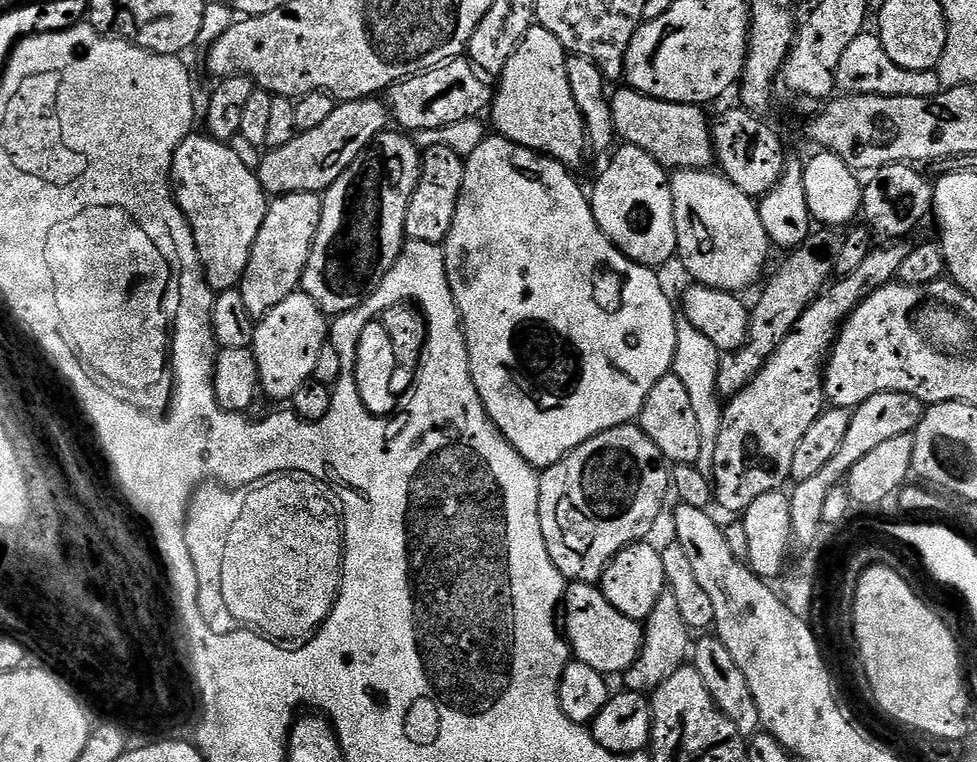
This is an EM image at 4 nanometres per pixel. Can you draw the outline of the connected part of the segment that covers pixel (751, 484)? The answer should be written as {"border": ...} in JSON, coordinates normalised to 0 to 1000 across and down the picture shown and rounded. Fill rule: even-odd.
{"border":[[[925,318],[894,324],[874,360],[859,364],[836,388],[821,417],[817,417],[800,454],[788,465],[780,486],[776,486],[773,496],[740,531],[738,568],[735,570],[727,626],[734,663],[738,661],[745,672],[760,675],[772,654],[801,642],[801,635],[808,634],[813,591],[817,591],[817,580],[821,580],[825,564],[833,559],[845,534],[841,484],[864,421],[883,394],[890,391],[890,386],[920,364],[930,327]]]}

